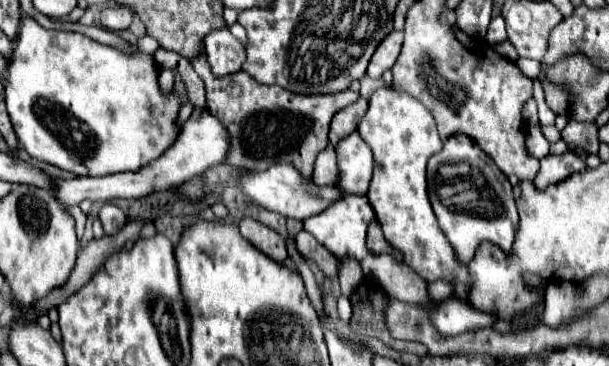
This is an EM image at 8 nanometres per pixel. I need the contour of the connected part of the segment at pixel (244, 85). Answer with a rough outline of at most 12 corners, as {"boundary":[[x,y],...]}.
{"boundary":[[190,63],[230,133],[226,163],[312,179],[332,115],[360,97],[296,95]]}

